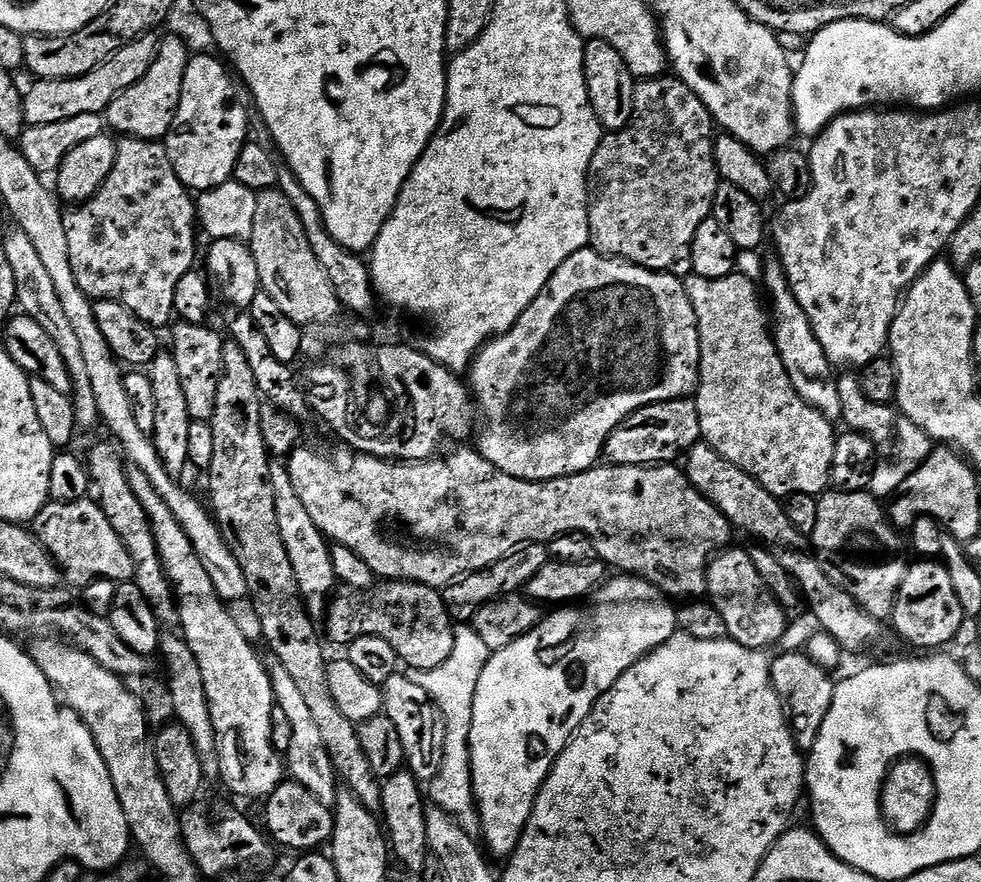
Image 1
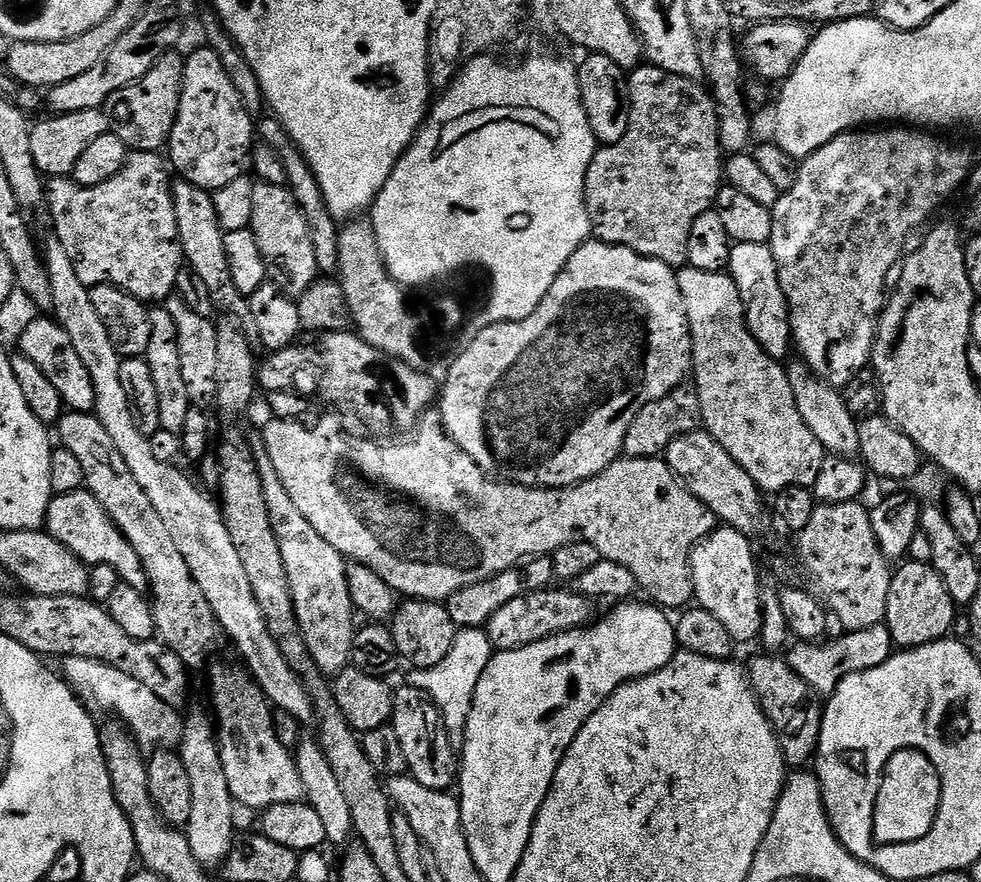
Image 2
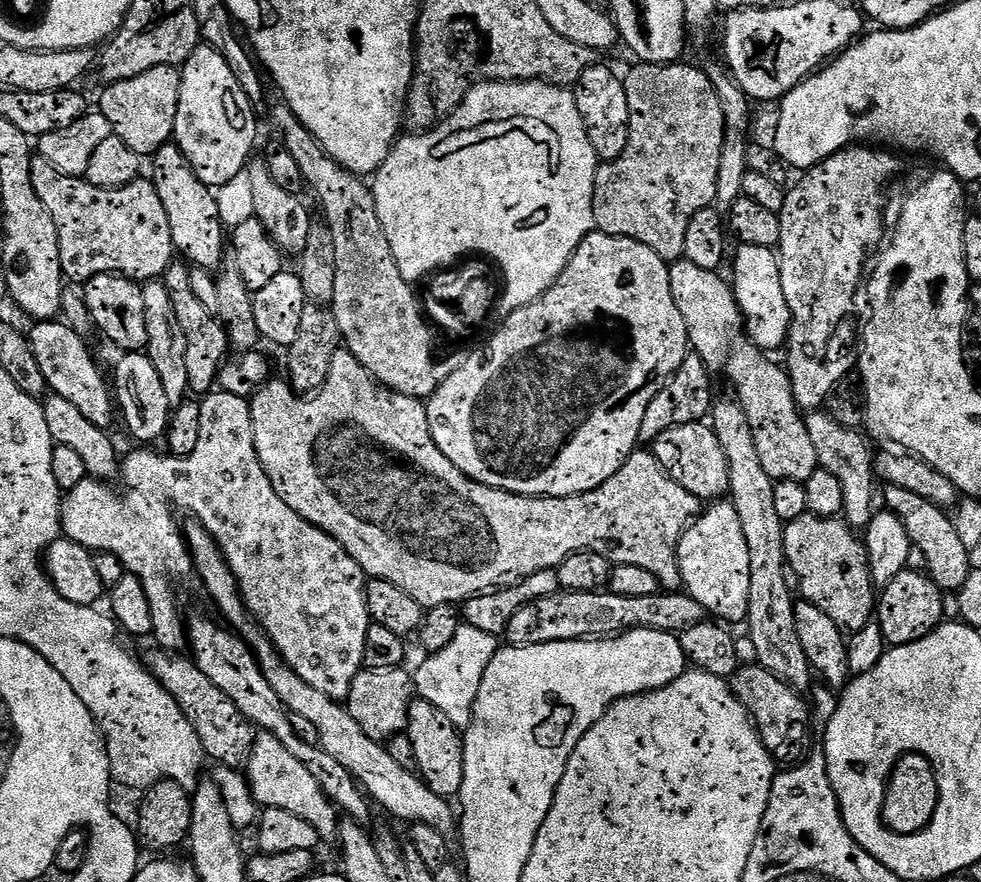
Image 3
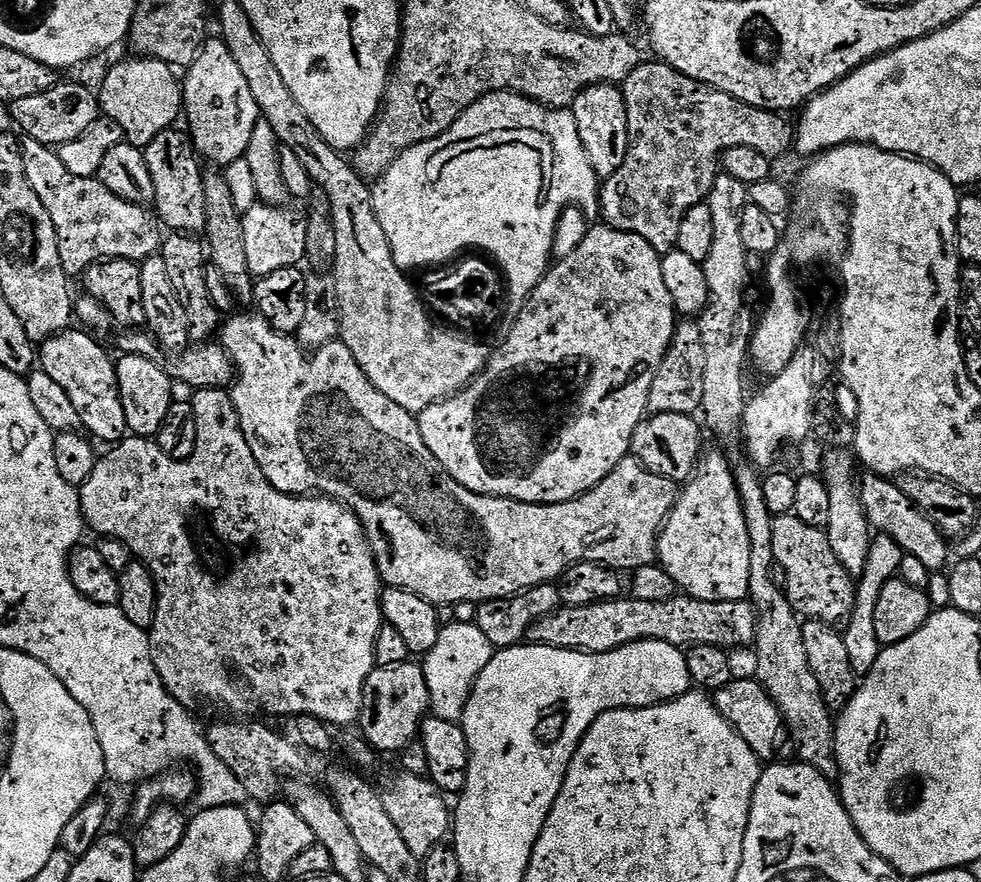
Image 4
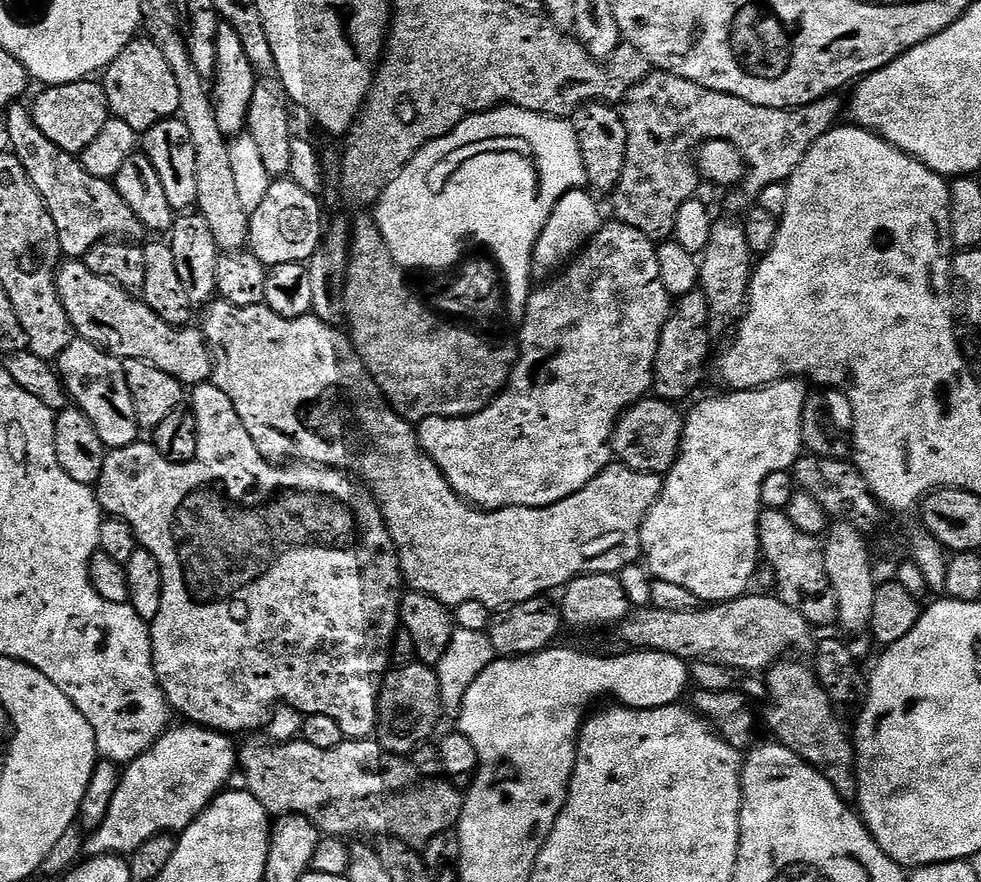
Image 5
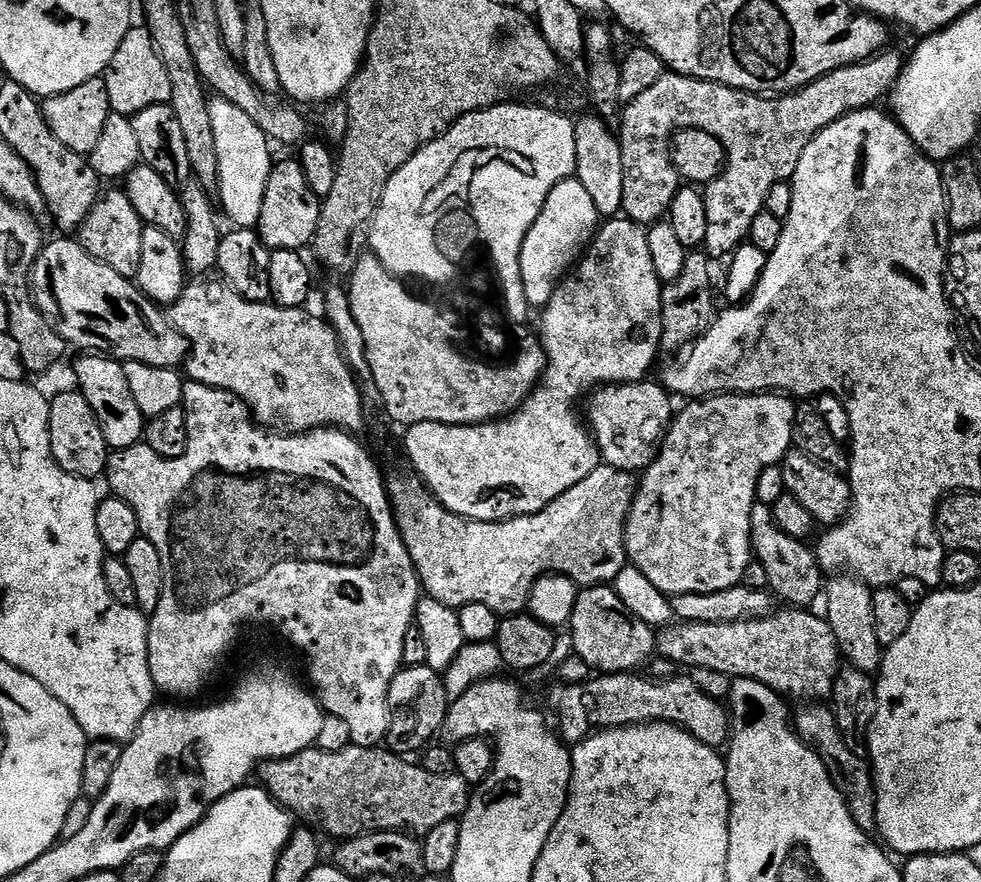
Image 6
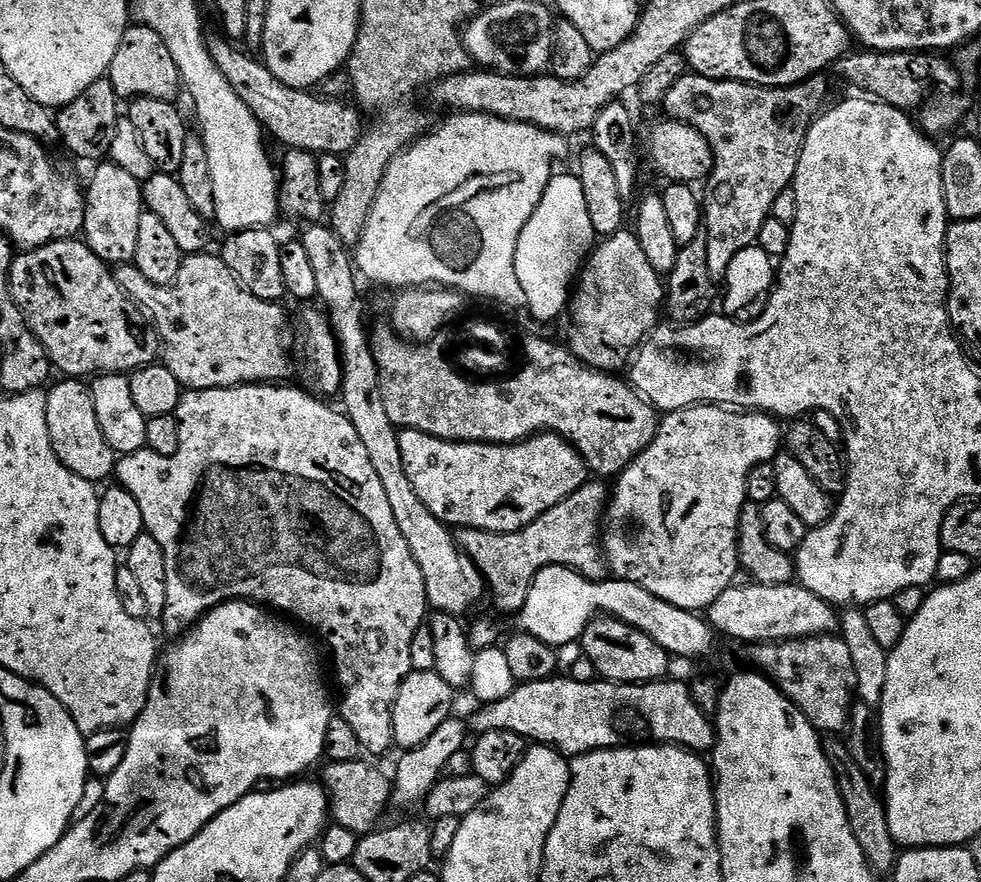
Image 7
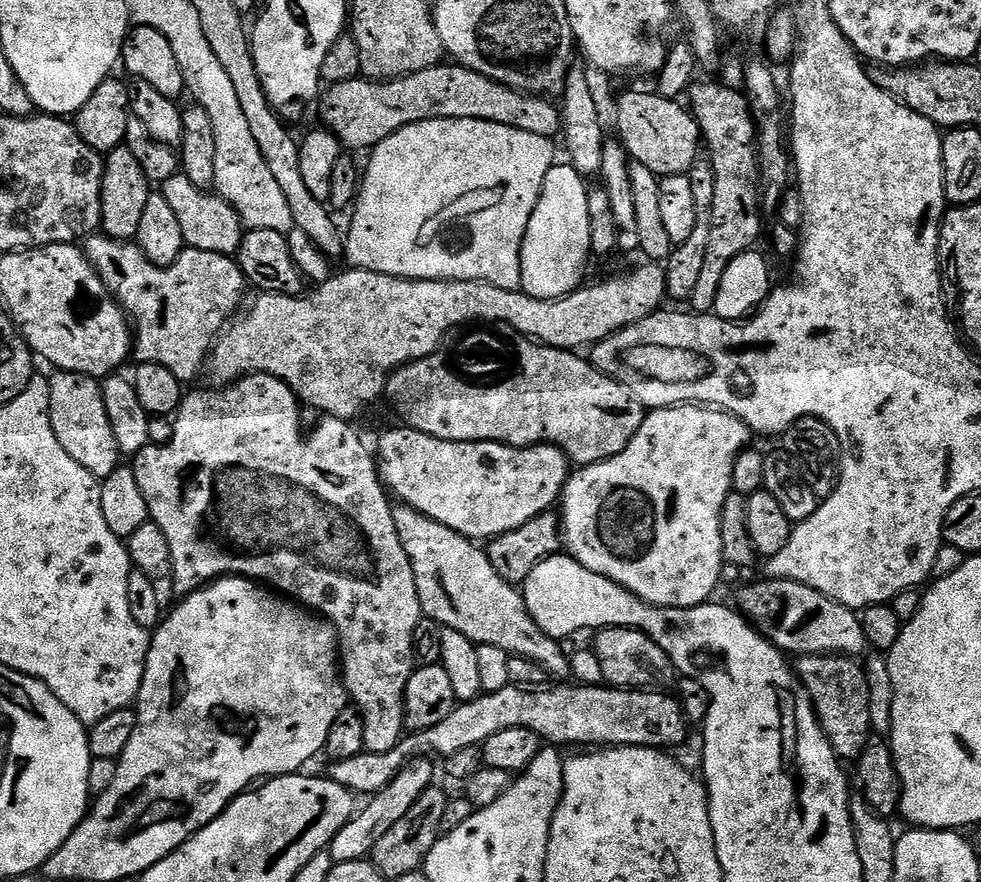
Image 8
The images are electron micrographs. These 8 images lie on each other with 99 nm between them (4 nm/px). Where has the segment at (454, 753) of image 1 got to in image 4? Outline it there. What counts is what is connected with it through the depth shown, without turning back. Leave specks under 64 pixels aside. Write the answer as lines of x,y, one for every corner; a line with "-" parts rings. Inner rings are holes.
453,622
443,625
438,634
438,642
434,642
434,650
423,653
422,667
426,674
426,688
428,690
428,703
431,711
438,718
446,718
457,722
463,721
464,711
468,705
470,694
486,666
491,662
494,649
490,638
482,634
479,623

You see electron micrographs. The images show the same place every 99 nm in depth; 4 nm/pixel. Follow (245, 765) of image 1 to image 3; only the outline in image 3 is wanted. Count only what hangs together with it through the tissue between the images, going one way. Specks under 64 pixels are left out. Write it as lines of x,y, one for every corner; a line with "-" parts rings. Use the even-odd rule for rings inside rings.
261,731
252,741
252,752
248,756
246,765
246,779
261,809
277,808
290,810
290,814
298,814
298,818
306,818
314,830
318,830
321,841
335,841
340,834
341,817
335,804
329,800
328,795
318,786
318,778
278,742
269,732
-
248,771
248,772
247,772

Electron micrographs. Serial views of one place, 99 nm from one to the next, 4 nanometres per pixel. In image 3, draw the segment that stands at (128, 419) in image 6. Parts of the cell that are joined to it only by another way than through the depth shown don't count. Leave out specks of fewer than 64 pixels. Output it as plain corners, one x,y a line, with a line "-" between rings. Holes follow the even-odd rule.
59,319
36,322
31,325
30,339
34,358
38,358
38,366
46,378
49,389
55,395
66,398
73,406
78,406
94,426
111,429
112,416
114,420
114,392
106,376
100,373
92,352
81,333
76,332
68,324

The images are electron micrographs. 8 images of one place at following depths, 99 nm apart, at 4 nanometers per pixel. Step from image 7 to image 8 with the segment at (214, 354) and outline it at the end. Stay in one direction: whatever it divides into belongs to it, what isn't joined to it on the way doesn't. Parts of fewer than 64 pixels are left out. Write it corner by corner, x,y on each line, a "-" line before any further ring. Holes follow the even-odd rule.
103,234
89,235
83,241
82,251
102,278
104,285
108,287
116,303
124,309
134,325
135,359
138,358
140,364
166,366
166,370
170,370
170,374
174,374
174,378
182,382
194,379
199,372
201,375
216,337
223,332
225,324
237,315
238,309
245,303
246,281
239,263
231,256
210,254
210,250
185,247
183,254
174,263
159,268
148,261
146,254
142,254
135,242
111,240

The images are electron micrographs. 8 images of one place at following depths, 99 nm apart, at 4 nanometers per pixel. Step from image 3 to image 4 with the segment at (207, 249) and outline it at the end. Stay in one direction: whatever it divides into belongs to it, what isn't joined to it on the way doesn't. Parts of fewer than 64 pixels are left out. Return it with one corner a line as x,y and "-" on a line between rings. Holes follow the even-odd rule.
173,126
167,128
162,134
158,134
158,138
154,138
154,142
150,142
145,148
142,149
144,157
146,158
146,166
150,166
150,178
154,178
154,194
156,199
154,201
154,211
163,227
172,234
200,234
203,233
206,226
206,190
204,189
204,174
205,169
200,168
202,165
201,157
198,155
196,147
192,144
192,138
188,135
187,131
181,130
179,127

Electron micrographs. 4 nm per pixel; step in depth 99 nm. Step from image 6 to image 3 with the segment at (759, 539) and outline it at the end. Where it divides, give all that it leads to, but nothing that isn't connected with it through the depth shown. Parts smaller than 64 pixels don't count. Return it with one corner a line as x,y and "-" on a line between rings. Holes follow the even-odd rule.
811,514
794,518
794,522
784,526
784,549
791,575
798,585
799,595
818,606
818,610
822,610
826,618
834,621
834,626
841,628
845,634
855,634
873,623
878,612
878,589
870,574
868,551
863,539
843,519

